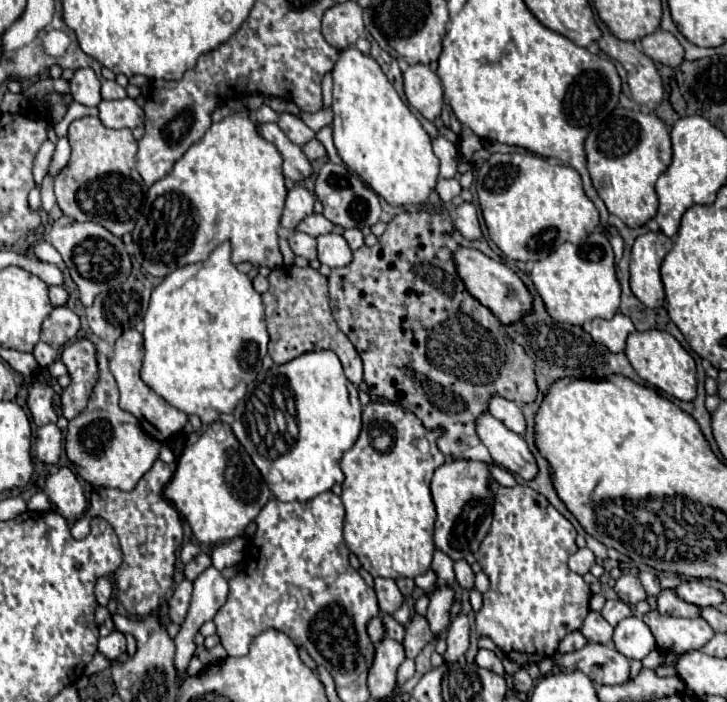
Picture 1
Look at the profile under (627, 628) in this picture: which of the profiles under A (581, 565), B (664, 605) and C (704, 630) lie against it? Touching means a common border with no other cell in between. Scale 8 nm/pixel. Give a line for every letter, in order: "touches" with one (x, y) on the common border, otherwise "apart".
A: apart
B: apart
C: touches (649, 630)

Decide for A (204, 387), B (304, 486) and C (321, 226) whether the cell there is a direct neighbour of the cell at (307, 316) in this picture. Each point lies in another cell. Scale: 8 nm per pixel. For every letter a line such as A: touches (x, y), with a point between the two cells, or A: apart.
A: touches (265, 322)
B: touches (320, 350)
C: apart

